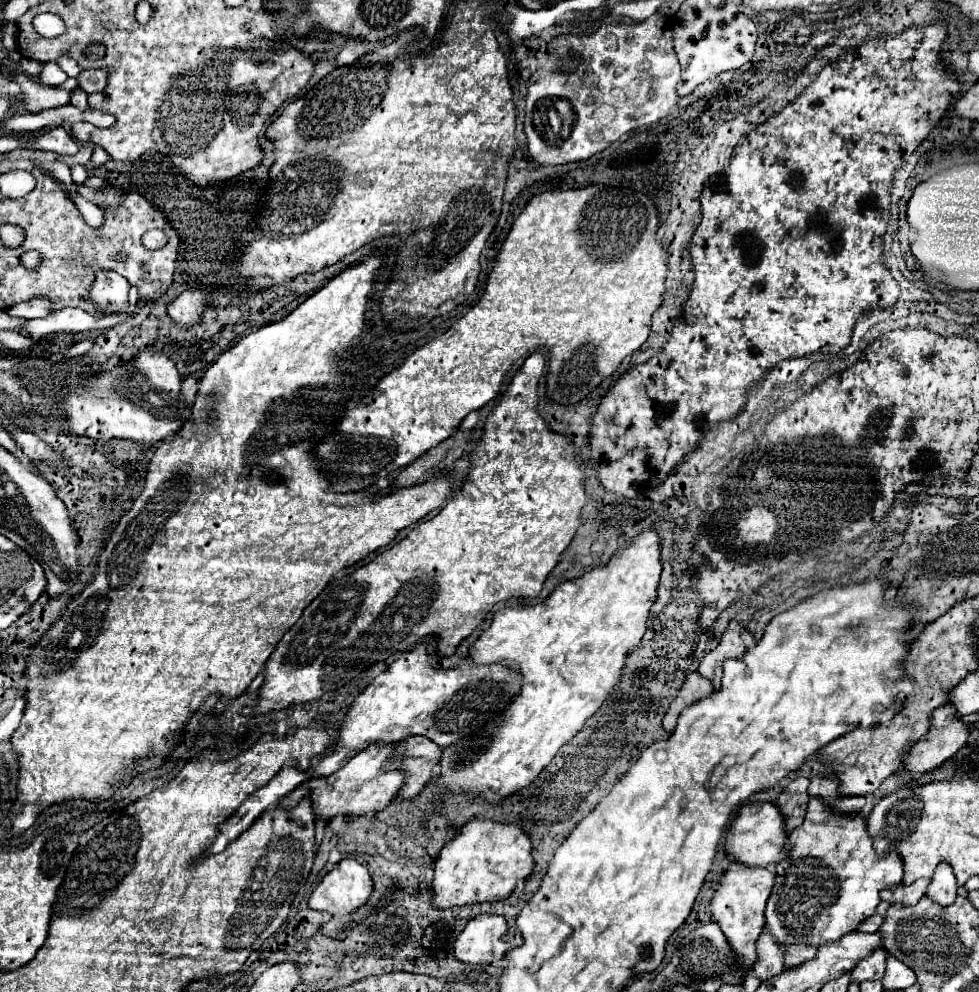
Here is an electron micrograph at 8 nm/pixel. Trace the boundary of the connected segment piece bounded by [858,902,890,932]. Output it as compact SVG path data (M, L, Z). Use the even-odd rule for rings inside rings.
M880 902L880 906L878 906L878 910L876 910L874 918L866 918L864 922L860 922L858 930L860 930L860 932L876 932L876 930L880 928L880 924L884 922L884 916L886 916L888 906L890 906L888 902Z

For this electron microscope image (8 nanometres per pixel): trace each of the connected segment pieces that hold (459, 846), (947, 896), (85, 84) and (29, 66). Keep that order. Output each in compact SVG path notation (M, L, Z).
M472 818L456 828L454 838L442 848L436 858L434 882L436 892L434 906L452 908L462 904L492 902L506 898L520 878L528 878L534 870L532 842L520 824L504 824L498 820Z
M942 862L934 872L926 894L940 906L948 906L956 900L956 890L958 890L958 882L956 876L952 874L952 866Z
M100 68L100 70L82 70L78 74L78 86L86 92L86 94L94 94L94 92L102 92L106 88L106 72L108 68Z
M20 58L20 62L18 62L18 66L20 66L20 70L24 72L24 74L32 74L32 76L38 76L40 72L42 72L42 62L36 62L36 60L32 60L32 58Z

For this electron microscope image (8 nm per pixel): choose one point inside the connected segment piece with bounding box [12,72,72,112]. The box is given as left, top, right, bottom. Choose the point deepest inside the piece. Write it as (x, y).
(38, 97)

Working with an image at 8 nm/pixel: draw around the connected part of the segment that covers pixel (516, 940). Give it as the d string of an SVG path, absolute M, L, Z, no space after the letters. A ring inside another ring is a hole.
M498 914L472 918L454 944L454 956L466 964L492 964L524 940L520 934L508 938L508 922Z

